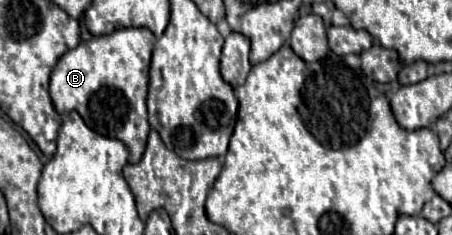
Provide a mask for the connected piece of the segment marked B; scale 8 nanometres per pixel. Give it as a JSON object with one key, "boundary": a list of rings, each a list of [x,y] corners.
{"boundary":[[[119,29],[109,35],[99,35],[89,41],[79,43],[75,49],[67,51],[55,65],[51,73],[51,85],[49,95],[55,105],[55,111],[59,115],[77,111],[87,127],[97,131],[99,135],[119,139],[129,147],[129,163],[139,163],[149,135],[149,122],[147,105],[147,83],[149,83],[149,63],[151,63],[151,51],[155,45],[155,35],[149,29]]]}

